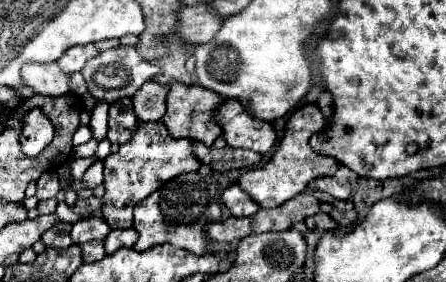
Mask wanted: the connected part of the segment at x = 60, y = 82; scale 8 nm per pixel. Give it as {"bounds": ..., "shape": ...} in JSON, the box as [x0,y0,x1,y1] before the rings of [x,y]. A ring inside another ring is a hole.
{"bounds":[21,63,69,97],"shape":[[[27,63],[21,71],[25,85],[29,85],[35,93],[47,97],[61,97],[69,93],[69,75],[61,71],[57,63]]]}

